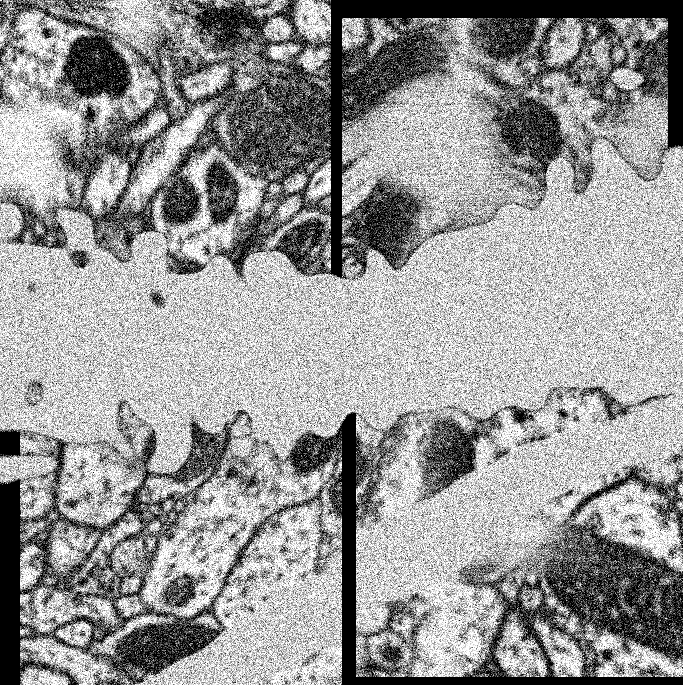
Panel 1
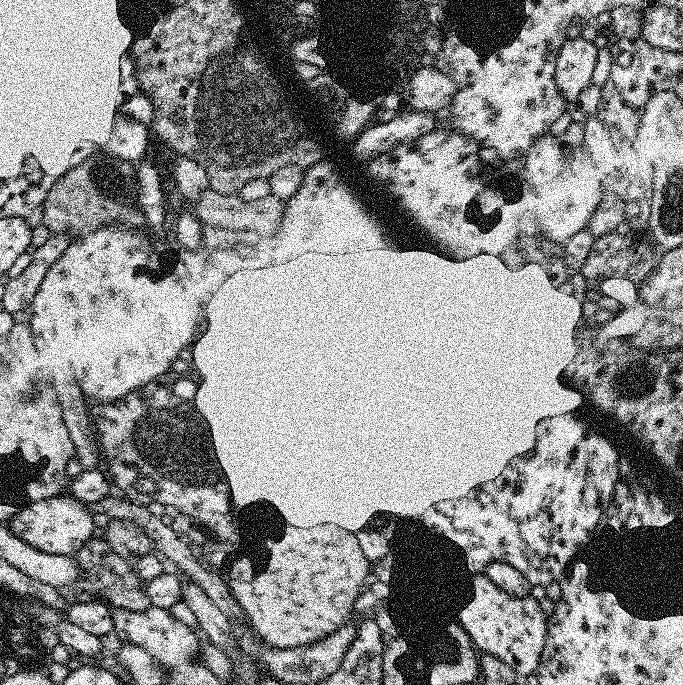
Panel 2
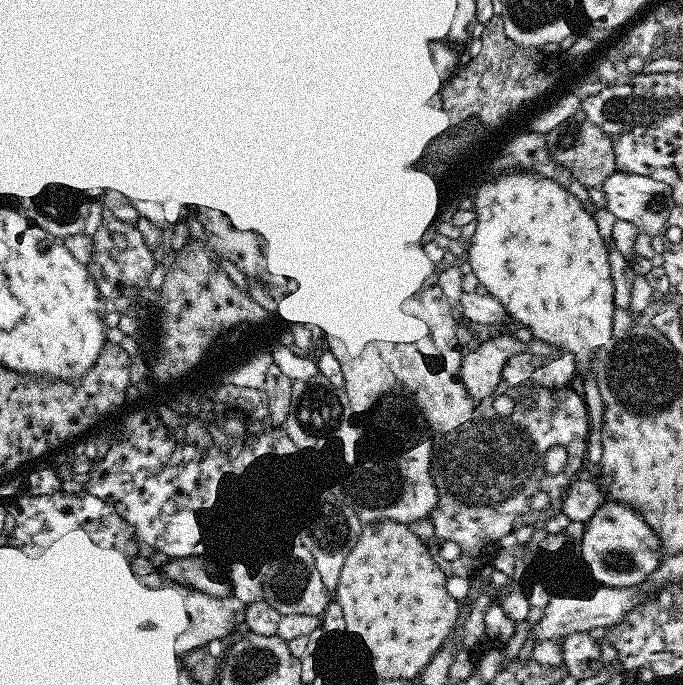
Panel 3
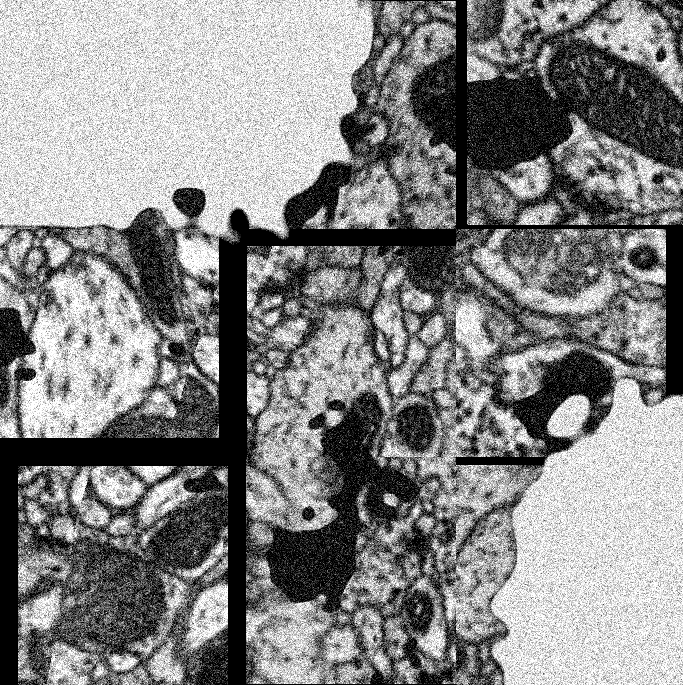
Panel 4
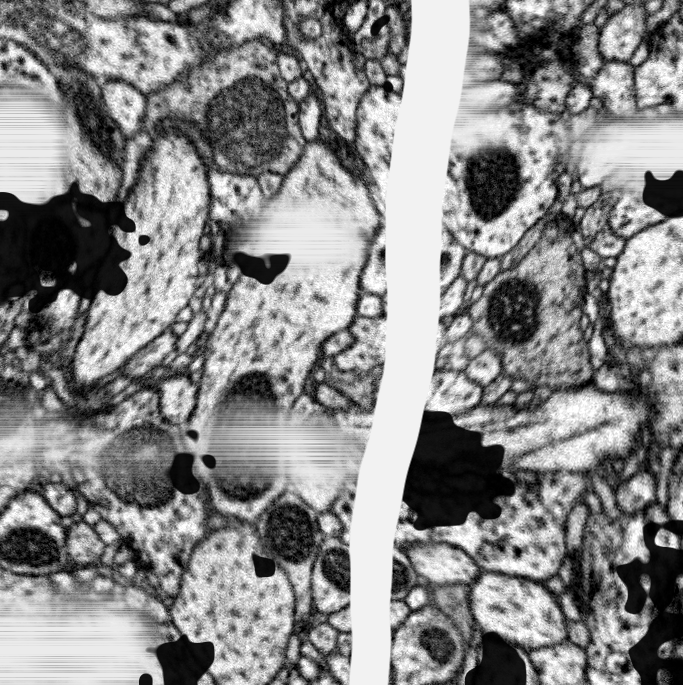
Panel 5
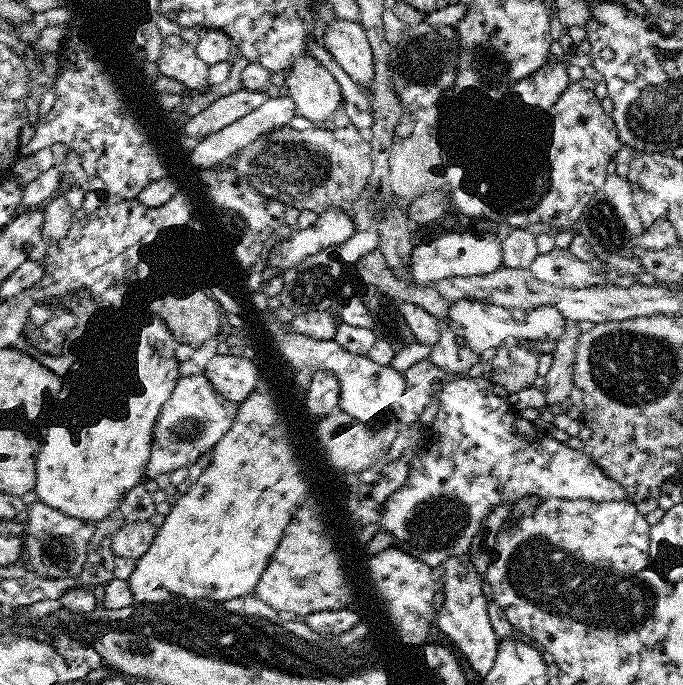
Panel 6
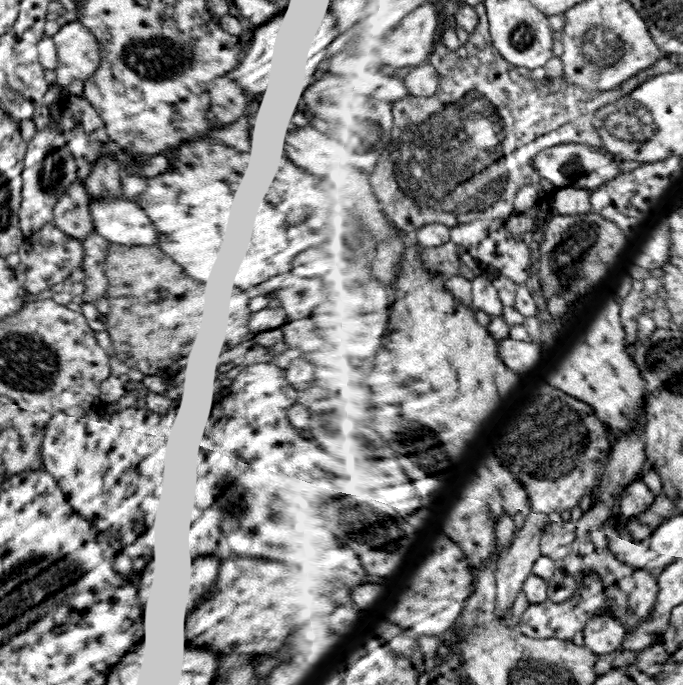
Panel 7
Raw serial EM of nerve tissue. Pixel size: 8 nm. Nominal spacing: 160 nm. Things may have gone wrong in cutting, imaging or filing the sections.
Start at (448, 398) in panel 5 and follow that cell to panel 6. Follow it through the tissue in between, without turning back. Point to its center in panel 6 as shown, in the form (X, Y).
(479, 455)

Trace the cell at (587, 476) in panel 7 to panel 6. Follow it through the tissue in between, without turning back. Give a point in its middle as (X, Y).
(198, 419)

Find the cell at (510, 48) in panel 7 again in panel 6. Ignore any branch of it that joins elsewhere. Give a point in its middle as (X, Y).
(181, 62)

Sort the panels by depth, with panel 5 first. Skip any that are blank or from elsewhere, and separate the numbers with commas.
5, 3, 2, 7, 4, 1, 6

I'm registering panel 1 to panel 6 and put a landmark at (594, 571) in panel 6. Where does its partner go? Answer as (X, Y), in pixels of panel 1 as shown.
(632, 568)

